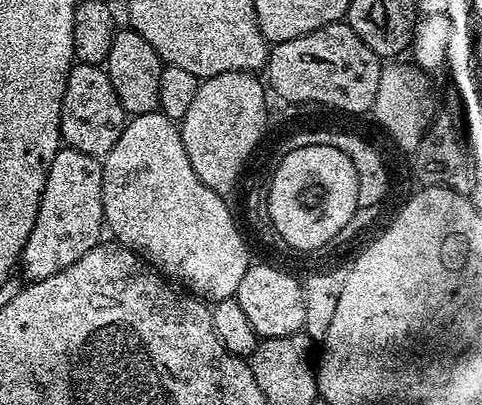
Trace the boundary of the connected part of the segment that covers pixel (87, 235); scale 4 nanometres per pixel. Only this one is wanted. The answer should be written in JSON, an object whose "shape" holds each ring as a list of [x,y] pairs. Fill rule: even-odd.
{"shape":[[[66,145],[60,146],[49,165],[45,189],[37,209],[37,221],[33,221],[29,241],[25,241],[23,246],[21,271],[23,267],[22,274],[28,280],[53,277],[53,273],[85,257],[89,249],[100,246],[104,238],[102,235],[105,235],[102,184],[103,164],[96,156]]]}

